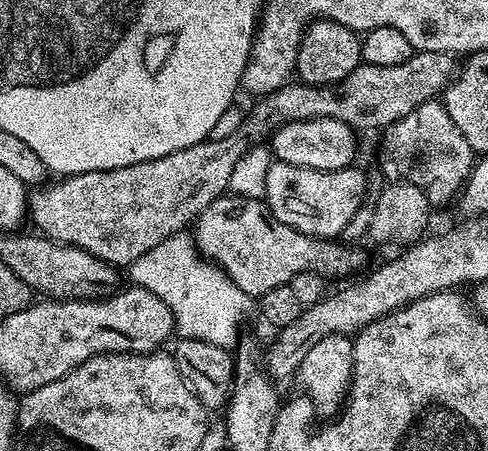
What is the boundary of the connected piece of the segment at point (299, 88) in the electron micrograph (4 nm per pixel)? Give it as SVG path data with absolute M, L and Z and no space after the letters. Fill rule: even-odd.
M415 51L408 57L408 61L400 65L372 65L361 62L356 69L352 69L352 73L348 73L348 77L344 77L333 87L313 87L301 81L291 81L272 94L261 96L255 102L258 104L250 112L245 112L242 124L226 139L211 137L188 149L168 153L168 157L156 157L152 161L140 161L136 165L124 165L120 169L68 175L54 181L58 183L47 182L31 190L28 195L29 222L34 222L33 230L45 238L56 243L67 243L69 247L84 249L100 257L105 263L111 263L113 267L129 268L142 254L148 253L170 235L189 228L203 209L227 194L236 161L251 147L265 144L285 123L332 117L336 121L344 121L358 133L370 131L373 127L385 129L400 121L400 117L412 113L414 107L437 100L449 87L455 74L455 56L446 51Z

